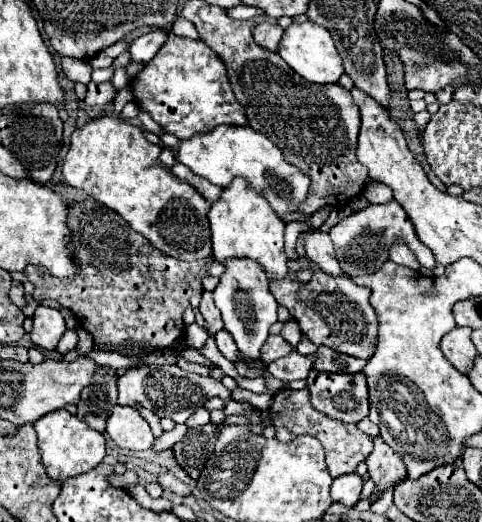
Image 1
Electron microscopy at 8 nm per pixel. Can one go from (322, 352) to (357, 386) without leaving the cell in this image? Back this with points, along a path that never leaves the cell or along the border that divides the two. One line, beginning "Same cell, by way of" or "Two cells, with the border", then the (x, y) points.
Two cells, with the border (313, 368), (315, 368), (317, 371), (327, 373), (355, 374), (362, 372)

